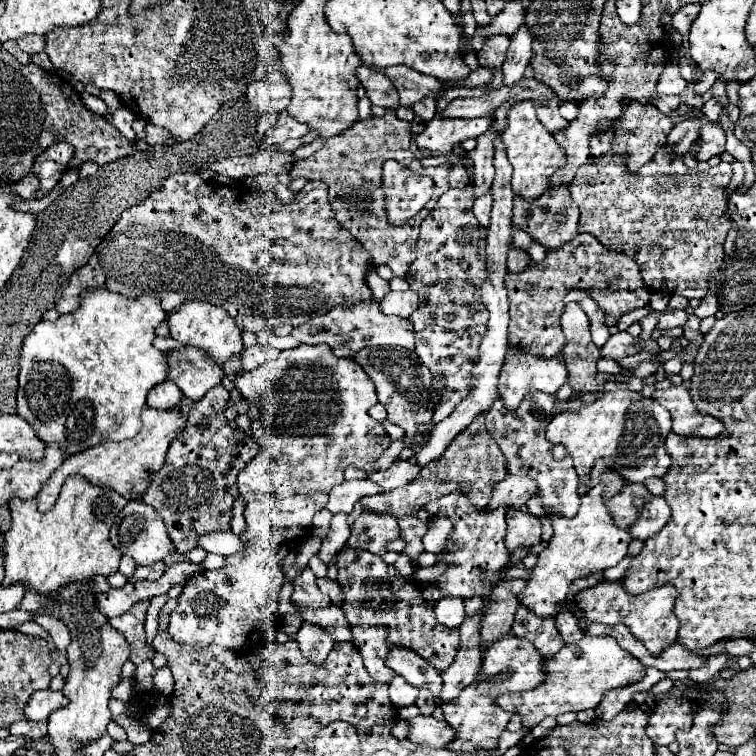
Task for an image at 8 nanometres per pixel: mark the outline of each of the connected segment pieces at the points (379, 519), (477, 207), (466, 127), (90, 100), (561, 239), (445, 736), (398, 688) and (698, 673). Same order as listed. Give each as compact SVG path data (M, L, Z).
M366 509L352 525L352 535L346 547L360 547L382 557L386 553L388 541L394 539L400 539L398 519L386 513L376 513Z
M492 189L480 197L474 199L474 215L478 219L478 223L482 227L488 227L490 223L490 211L492 211L492 203L494 203L494 197L492 197Z
M434 115L434 119L428 121L426 129L418 135L416 145L418 149L428 149L432 155L446 155L462 141L482 135L488 127L488 115L478 119L440 119L440 115Z
M87 92L82 93L81 97L84 105L86 105L86 107L88 107L88 109L90 109L93 113L102 116L107 113L108 107L106 103L101 100L101 98Z
M564 183L558 187L550 187L544 195L532 201L514 195L514 225L530 233L546 249L556 249L562 243L568 243L574 235L578 235L578 217L580 213L574 199L570 197L570 187L566 187Z
M414 717L408 721L410 725L410 733L408 739L414 741L416 745L424 745L424 747L448 747L454 737L456 737L456 729L450 727L446 721L438 721L434 717Z
M392 679L390 683L390 699L392 703L396 703L396 707L408 707L408 705L414 705L418 697L418 691L416 687L412 687L410 683L404 683L404 679Z
M718 653L718 655L706 657L706 661L700 669L690 669L688 673L690 673L690 679L694 683L708 683L710 679L714 679L728 665L730 665L730 657L726 653Z

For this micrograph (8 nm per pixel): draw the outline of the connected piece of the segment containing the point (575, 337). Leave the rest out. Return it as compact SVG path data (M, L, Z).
M568 303L560 317L560 325L566 335L562 353L572 389L592 393L598 391L596 361L600 359L600 349L592 343L590 323L584 309L578 303Z

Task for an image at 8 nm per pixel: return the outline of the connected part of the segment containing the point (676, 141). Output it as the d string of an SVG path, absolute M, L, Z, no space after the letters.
M684 117L682 121L676 123L676 127L670 131L668 135L668 145L672 147L672 151L676 155L684 155L692 141L698 137L700 133L700 127L702 127L702 119L700 117Z

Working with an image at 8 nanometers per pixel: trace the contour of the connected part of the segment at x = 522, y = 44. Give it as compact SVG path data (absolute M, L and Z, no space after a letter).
M526 23L518 27L514 35L510 35L510 47L508 47L508 57L502 65L504 73L504 85L514 85L518 79L522 79L522 73L532 57L532 33Z

